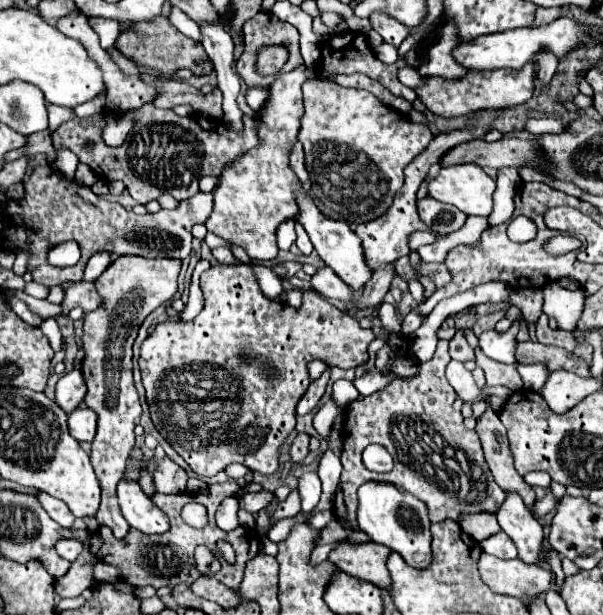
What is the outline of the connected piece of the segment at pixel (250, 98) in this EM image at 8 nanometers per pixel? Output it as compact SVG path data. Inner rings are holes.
M248 89L248 93L246 93L246 103L248 103L254 111L258 111L258 109L264 105L266 97L268 97L268 91L266 91L266 89Z

